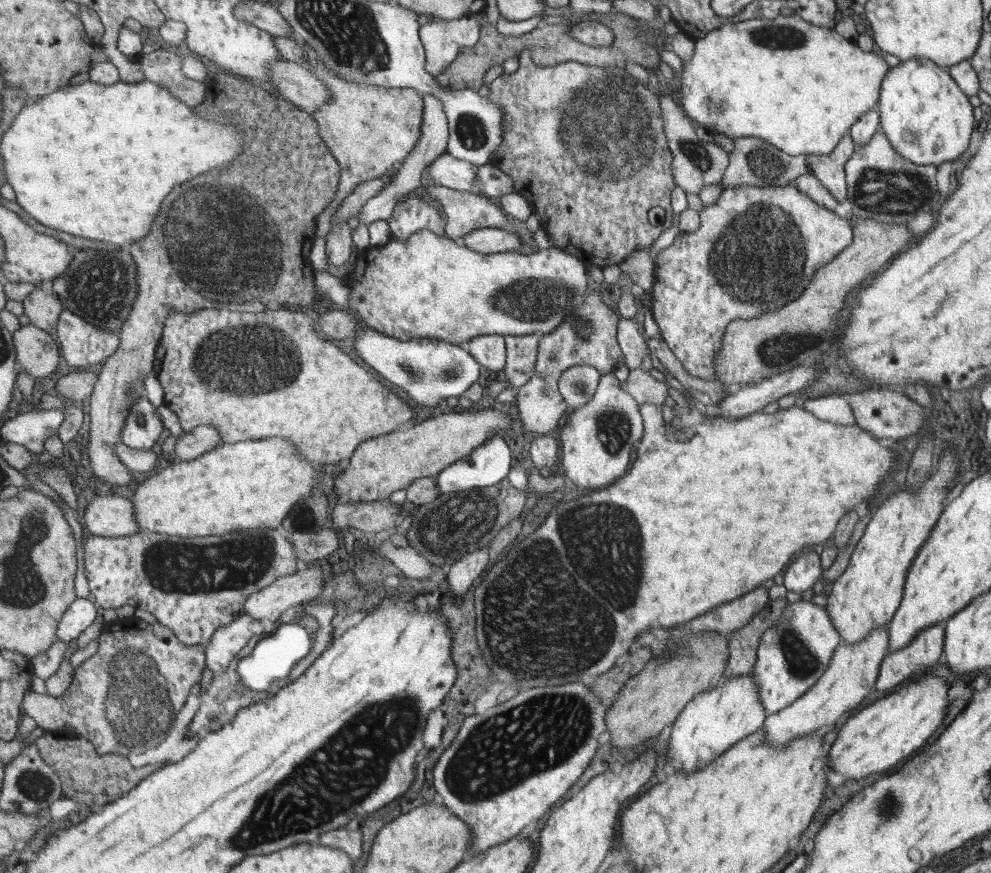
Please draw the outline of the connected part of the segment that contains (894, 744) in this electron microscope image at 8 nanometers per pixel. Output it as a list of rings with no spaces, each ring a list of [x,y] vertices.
[[[926,672],[918,680],[913,679],[906,682],[898,687],[897,691],[889,695],[886,693],[885,697],[864,707],[855,716],[849,717],[846,724],[840,728],[838,736],[829,750],[828,765],[832,770],[842,774],[844,778],[850,778],[850,780],[860,780],[860,778],[866,778],[874,772],[886,772],[886,770],[898,766],[904,758],[908,758],[913,752],[916,752],[941,726],[942,718],[948,712],[948,706],[952,701],[949,700],[948,703],[948,690],[950,687],[951,685],[948,683],[946,685],[946,681],[940,679],[940,677]]]

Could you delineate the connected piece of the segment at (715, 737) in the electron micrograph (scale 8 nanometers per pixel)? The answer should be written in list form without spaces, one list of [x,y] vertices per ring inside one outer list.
[[[752,672],[724,679],[714,688],[696,695],[674,721],[668,744],[666,768],[668,771],[681,770],[681,772],[694,772],[704,768],[720,755],[724,755],[734,744],[740,743],[742,739],[753,735],[756,731],[761,731],[762,722],[767,719],[764,709],[760,699],[760,688],[757,688],[756,677]]]

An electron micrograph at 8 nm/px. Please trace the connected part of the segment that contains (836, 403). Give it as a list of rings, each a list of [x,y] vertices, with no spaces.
[[[842,395],[824,396],[824,398],[808,399],[799,402],[808,412],[815,414],[819,419],[839,425],[850,426],[856,424],[856,417],[848,402],[842,400]]]

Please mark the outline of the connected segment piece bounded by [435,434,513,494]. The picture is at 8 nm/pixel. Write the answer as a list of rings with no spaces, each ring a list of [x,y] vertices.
[[[495,434],[495,436],[491,436],[490,439],[486,440],[484,444],[479,444],[468,457],[458,460],[449,468],[444,468],[435,478],[438,491],[441,494],[446,494],[498,485],[504,478],[507,478],[513,465],[511,450],[506,441],[503,436]]]

